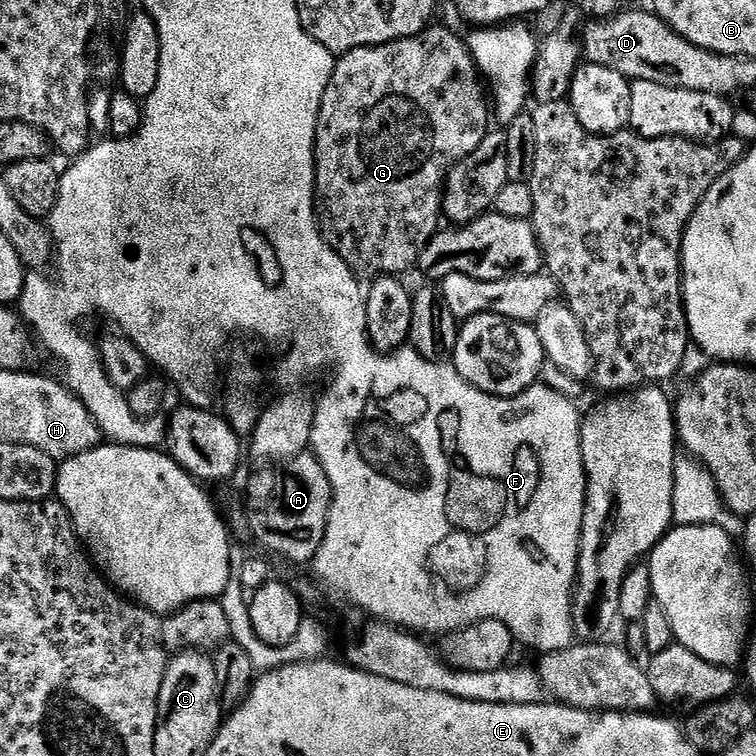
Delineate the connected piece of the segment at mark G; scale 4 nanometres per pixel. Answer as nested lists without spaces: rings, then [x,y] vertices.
[[[429,26],[417,36],[405,40],[386,42],[373,48],[359,48],[343,53],[336,61],[336,69],[332,71],[330,82],[326,86],[326,94],[320,103],[320,113],[316,123],[316,198],[322,209],[322,228],[332,249],[350,266],[350,270],[358,278],[375,278],[378,276],[403,277],[404,272],[415,269],[420,262],[422,250],[432,241],[442,224],[442,189],[448,169],[462,158],[466,158],[482,146],[488,137],[490,125],[490,100],[486,95],[482,77],[476,70],[476,63],[467,43],[456,32],[448,28]]]

